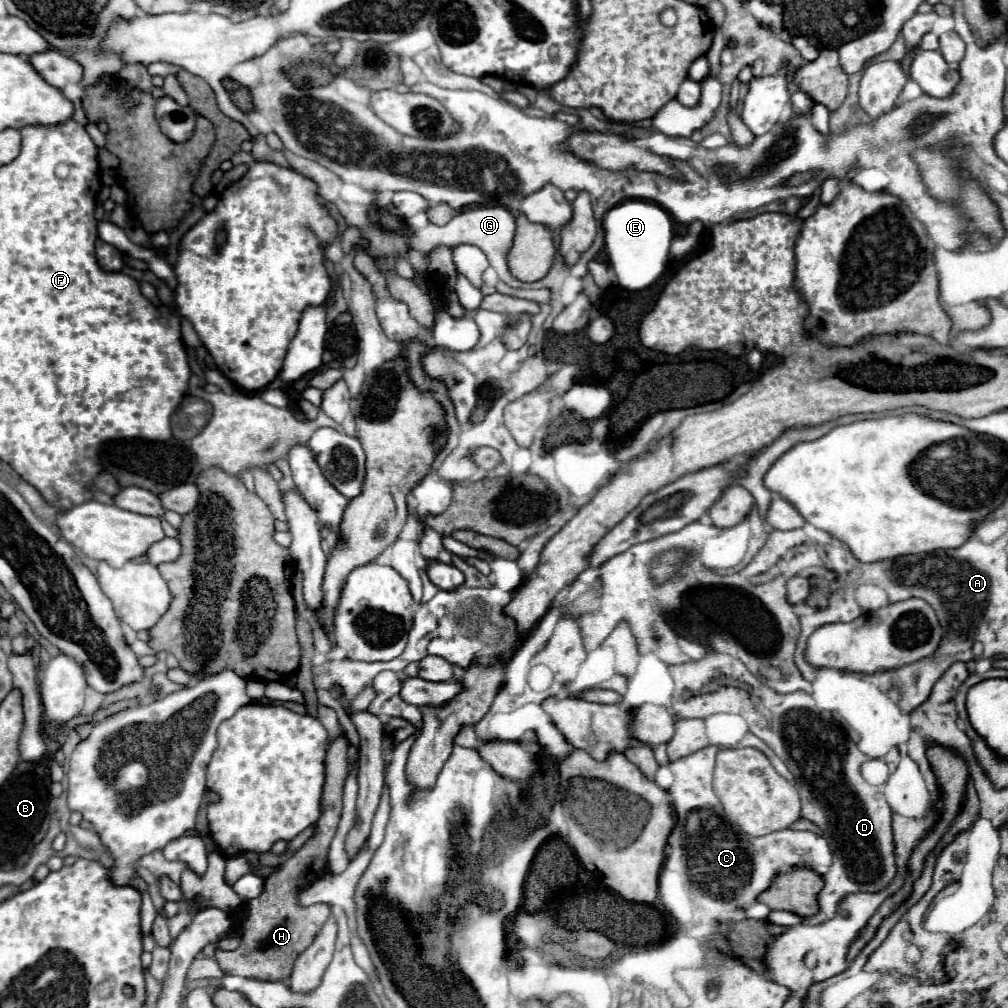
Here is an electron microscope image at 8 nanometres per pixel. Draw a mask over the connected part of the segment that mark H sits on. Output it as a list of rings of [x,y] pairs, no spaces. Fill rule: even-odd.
[[[311,845],[299,849],[289,861],[275,867],[273,873],[265,879],[263,893],[257,899],[251,899],[243,907],[245,919],[241,927],[241,943],[235,951],[223,951],[215,947],[215,959],[223,973],[251,977],[261,981],[285,981],[291,975],[295,959],[311,945],[319,929],[329,917],[327,903],[315,903],[311,907],[301,907],[297,901],[299,885],[295,875],[321,875],[325,871],[323,855],[313,851]]]

